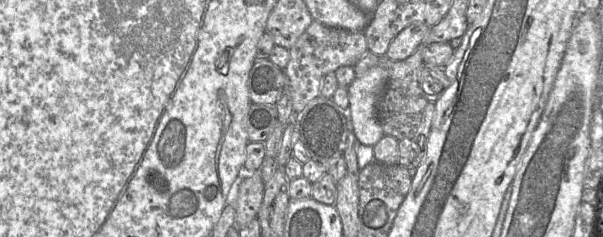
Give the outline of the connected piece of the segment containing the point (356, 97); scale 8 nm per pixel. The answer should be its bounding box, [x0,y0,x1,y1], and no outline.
[347,66,387,146]

